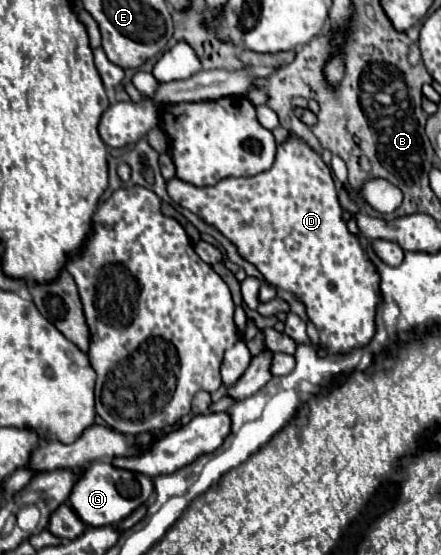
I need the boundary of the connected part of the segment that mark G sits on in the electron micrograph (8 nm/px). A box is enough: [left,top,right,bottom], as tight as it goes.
[69,462,153,528]

